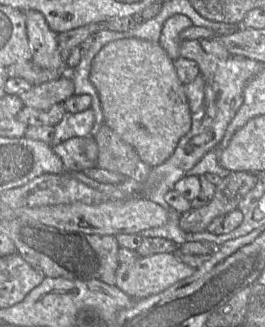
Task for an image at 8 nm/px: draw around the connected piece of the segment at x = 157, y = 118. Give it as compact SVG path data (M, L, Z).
M123 38L104 45L92 60L90 81L95 87L103 113L103 123L130 144L151 168L163 164L174 152L179 140L191 128L191 111L173 60L158 42Z

